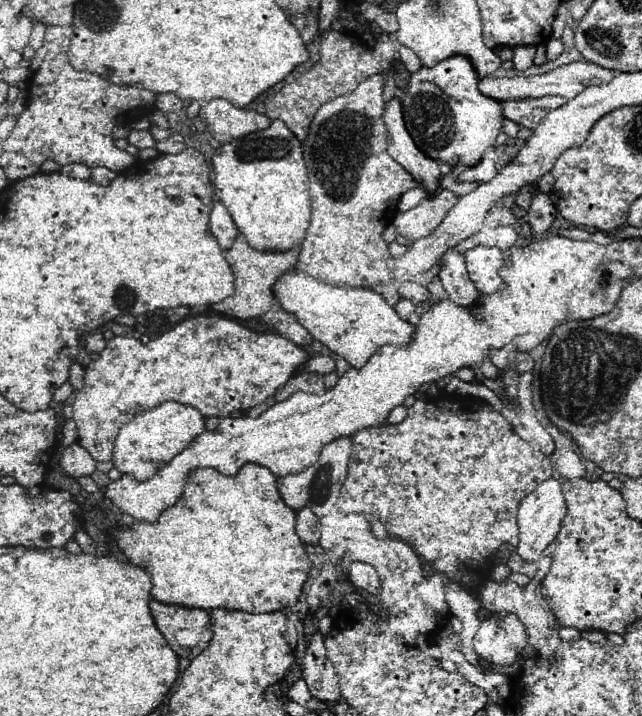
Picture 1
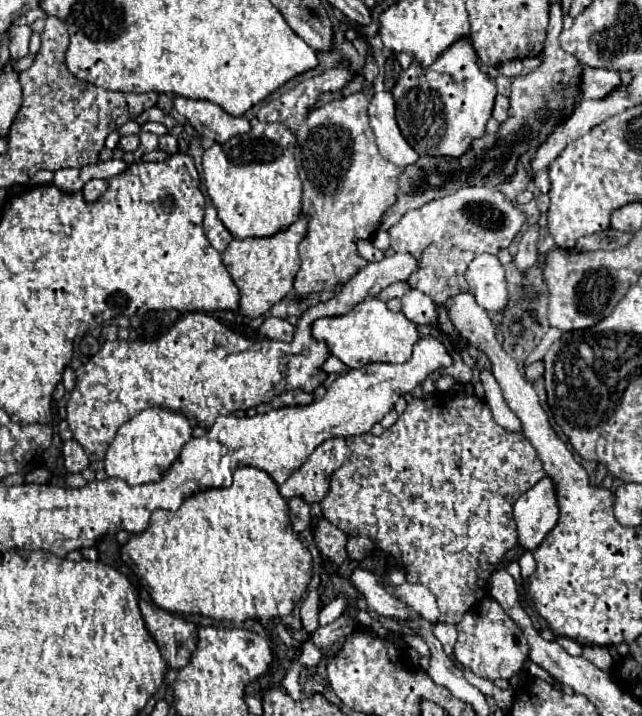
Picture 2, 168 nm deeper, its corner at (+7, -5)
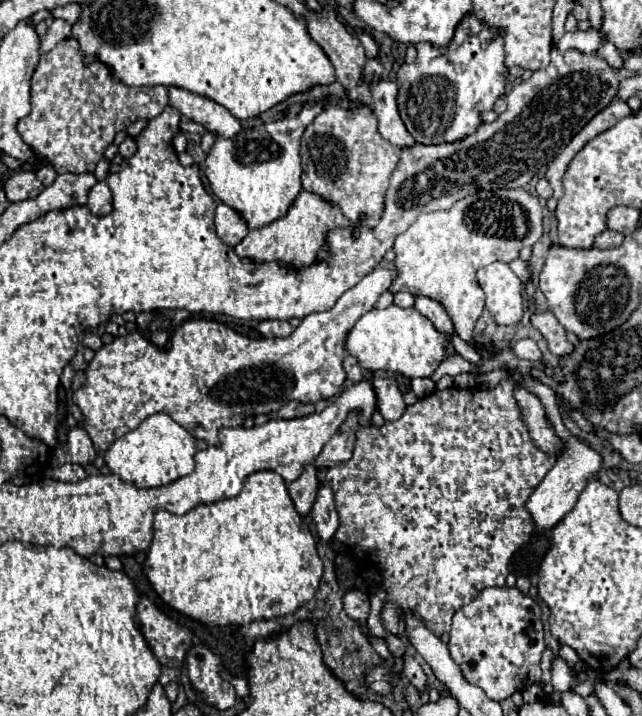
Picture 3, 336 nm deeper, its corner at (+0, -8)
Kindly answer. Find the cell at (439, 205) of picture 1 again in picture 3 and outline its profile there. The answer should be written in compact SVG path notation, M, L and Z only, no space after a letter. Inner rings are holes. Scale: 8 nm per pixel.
M500 188L492 190L490 194L476 194L476 196L466 196L458 200L450 210L446 212L430 212L430 214L420 214L416 222L402 232L396 242L394 242L394 252L396 252L396 278L390 284L390 292L410 292L414 296L428 296L436 302L440 302L448 316L452 318L456 332L460 334L462 340L470 342L472 340L472 330L476 320L480 318L484 310L484 290L480 288L476 280L476 272L492 262L512 262L518 258L520 250L524 246L534 246L542 236L540 228L540 202L536 196L526 192L524 188Z

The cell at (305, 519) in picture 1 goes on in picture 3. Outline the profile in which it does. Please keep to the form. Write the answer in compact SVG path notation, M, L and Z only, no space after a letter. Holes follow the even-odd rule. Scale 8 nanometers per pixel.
M306 464L302 474L288 484L290 498L298 510L298 514L306 516L312 510L312 504L316 500L318 492L318 480L316 480L316 468L312 464Z

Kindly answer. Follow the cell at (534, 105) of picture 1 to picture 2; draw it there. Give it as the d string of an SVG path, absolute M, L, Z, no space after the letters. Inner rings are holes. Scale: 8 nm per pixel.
M497 95L495 107L493 107L493 117L495 117L499 123L505 123L505 121L509 119L509 97Z

